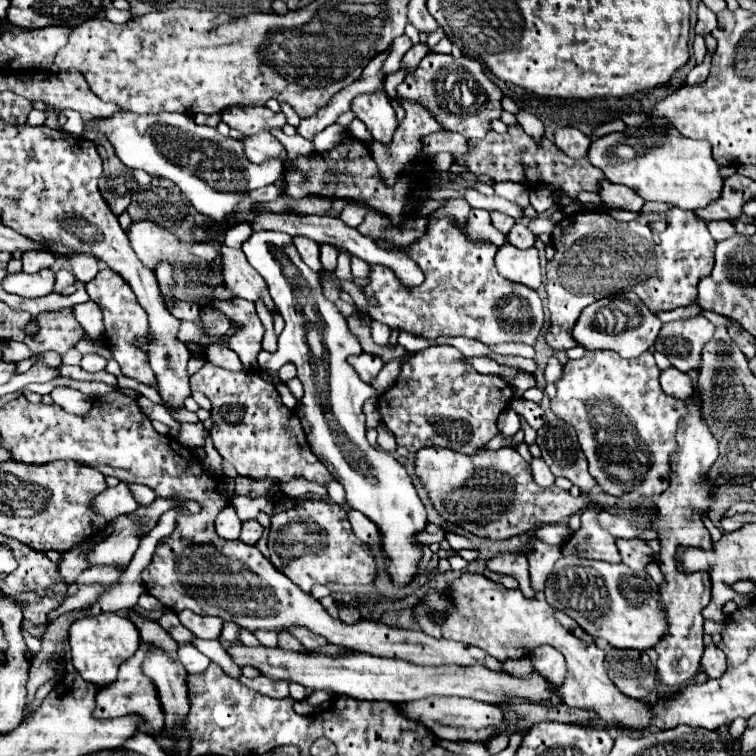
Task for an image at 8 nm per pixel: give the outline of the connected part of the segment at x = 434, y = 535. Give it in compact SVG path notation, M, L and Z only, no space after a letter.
M426 523L426 527L424 527L420 533L416 533L414 537L416 537L418 543L426 543L426 545L430 545L430 543L440 543L442 539L445 538L445 530L440 529L440 527L434 525L434 523Z

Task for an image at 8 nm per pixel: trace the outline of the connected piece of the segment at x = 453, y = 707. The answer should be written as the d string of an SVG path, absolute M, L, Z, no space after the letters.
M446 697L446 699L418 699L412 703L402 703L402 713L406 713L410 719L420 719L426 723L426 727L440 739L448 741L472 741L472 743L486 743L496 729L502 725L502 713L498 705L490 703L478 703L474 699L458 699L458 697Z

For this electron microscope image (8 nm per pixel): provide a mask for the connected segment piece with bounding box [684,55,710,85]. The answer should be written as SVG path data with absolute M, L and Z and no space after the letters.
M706 55L704 61L702 61L700 65L696 65L696 67L688 73L684 85L700 85L700 83L704 83L706 77L708 77L708 71L710 71L710 55Z

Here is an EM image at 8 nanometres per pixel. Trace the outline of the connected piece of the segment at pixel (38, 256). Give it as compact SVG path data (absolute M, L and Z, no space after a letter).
M26 251L22 255L26 273L38 273L40 269L50 269L54 265L54 261L56 261L56 257L50 251Z

